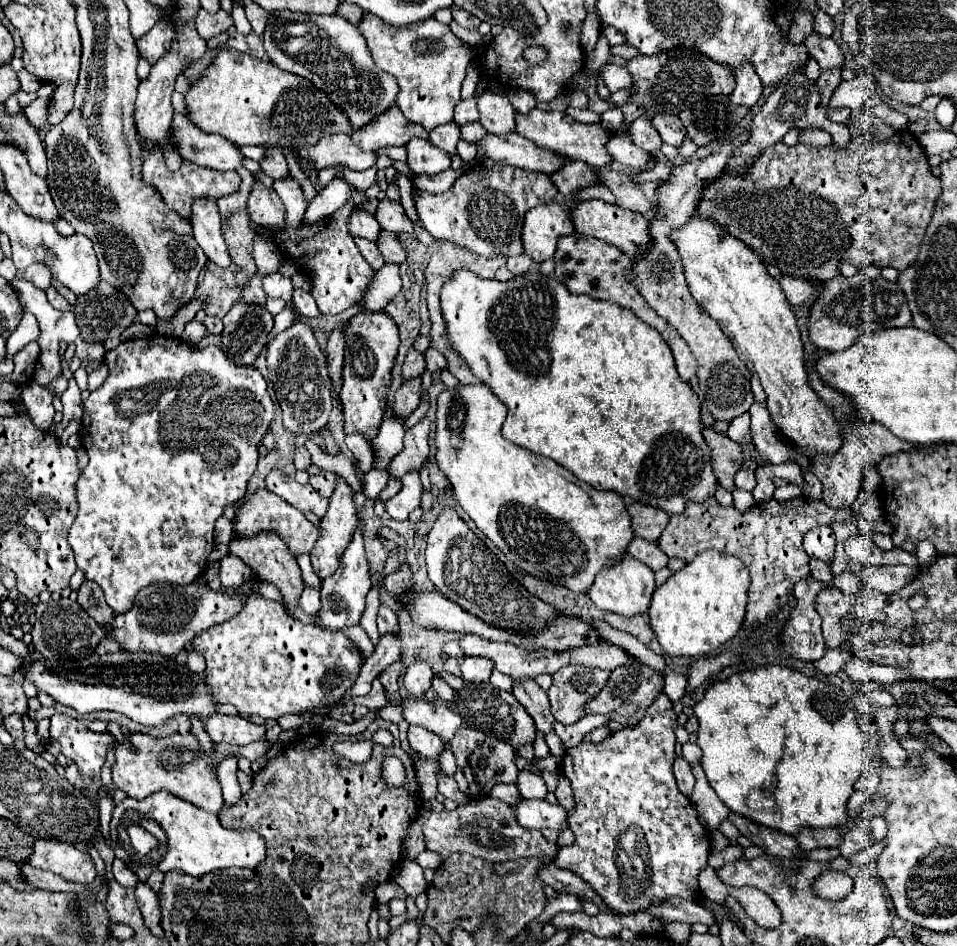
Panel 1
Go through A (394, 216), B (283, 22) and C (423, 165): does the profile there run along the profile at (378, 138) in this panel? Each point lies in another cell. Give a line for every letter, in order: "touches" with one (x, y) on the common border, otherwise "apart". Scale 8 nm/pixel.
A: apart
B: touches (374, 119)
C: touches (416, 137)

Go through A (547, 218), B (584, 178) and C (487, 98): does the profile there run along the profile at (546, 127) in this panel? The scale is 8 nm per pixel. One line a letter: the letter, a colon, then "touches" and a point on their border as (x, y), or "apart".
A: apart
B: touches (582, 162)
C: touches (515, 121)

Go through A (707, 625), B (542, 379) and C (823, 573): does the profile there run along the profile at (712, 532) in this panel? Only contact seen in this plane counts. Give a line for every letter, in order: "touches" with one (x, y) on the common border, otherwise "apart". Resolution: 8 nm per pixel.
A: touches (744, 566)
B: touches (691, 501)
C: touches (809, 567)

